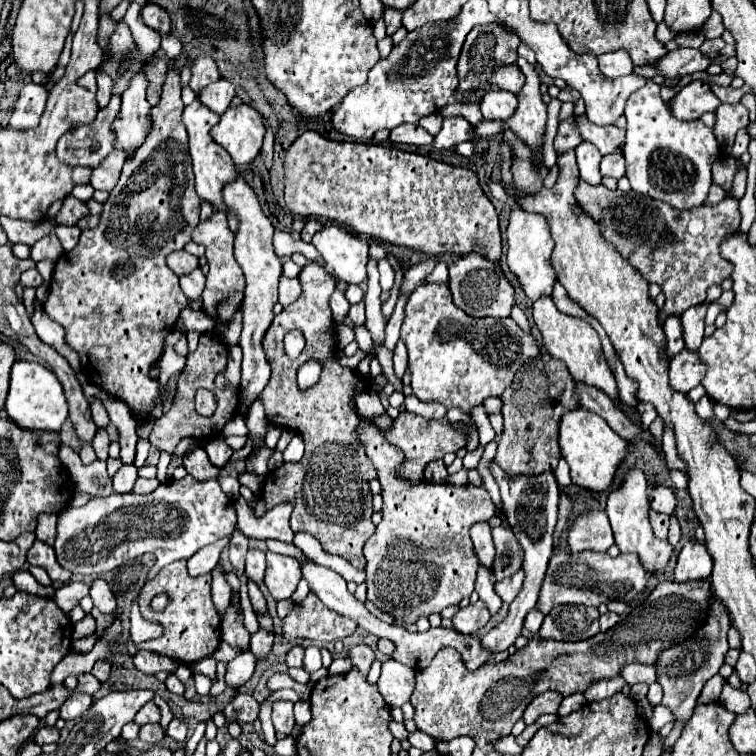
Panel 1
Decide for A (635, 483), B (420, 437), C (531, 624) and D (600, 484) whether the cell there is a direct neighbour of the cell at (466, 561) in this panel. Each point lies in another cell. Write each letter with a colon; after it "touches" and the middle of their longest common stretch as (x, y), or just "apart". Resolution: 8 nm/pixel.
A: apart
B: touches (403, 460)
C: apart
D: apart

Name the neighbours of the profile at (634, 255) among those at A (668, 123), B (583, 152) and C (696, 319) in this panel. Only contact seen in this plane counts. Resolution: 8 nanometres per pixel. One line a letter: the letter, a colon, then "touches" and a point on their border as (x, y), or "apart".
A: touches (665, 201)
B: touches (590, 183)
C: touches (691, 307)

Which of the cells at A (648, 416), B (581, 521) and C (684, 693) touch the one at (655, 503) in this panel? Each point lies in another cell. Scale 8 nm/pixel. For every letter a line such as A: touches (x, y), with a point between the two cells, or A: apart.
A: apart
B: apart
C: apart

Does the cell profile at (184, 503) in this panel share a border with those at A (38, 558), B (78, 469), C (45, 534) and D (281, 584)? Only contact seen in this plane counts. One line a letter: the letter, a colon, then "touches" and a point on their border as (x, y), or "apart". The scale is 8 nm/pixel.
A: touches (58, 561)
B: touches (102, 496)
C: touches (55, 530)
D: apart

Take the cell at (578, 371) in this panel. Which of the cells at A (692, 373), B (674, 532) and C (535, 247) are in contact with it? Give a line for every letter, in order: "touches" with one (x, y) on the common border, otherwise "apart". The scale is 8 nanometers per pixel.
A: apart
B: apart
C: touches (541, 297)

